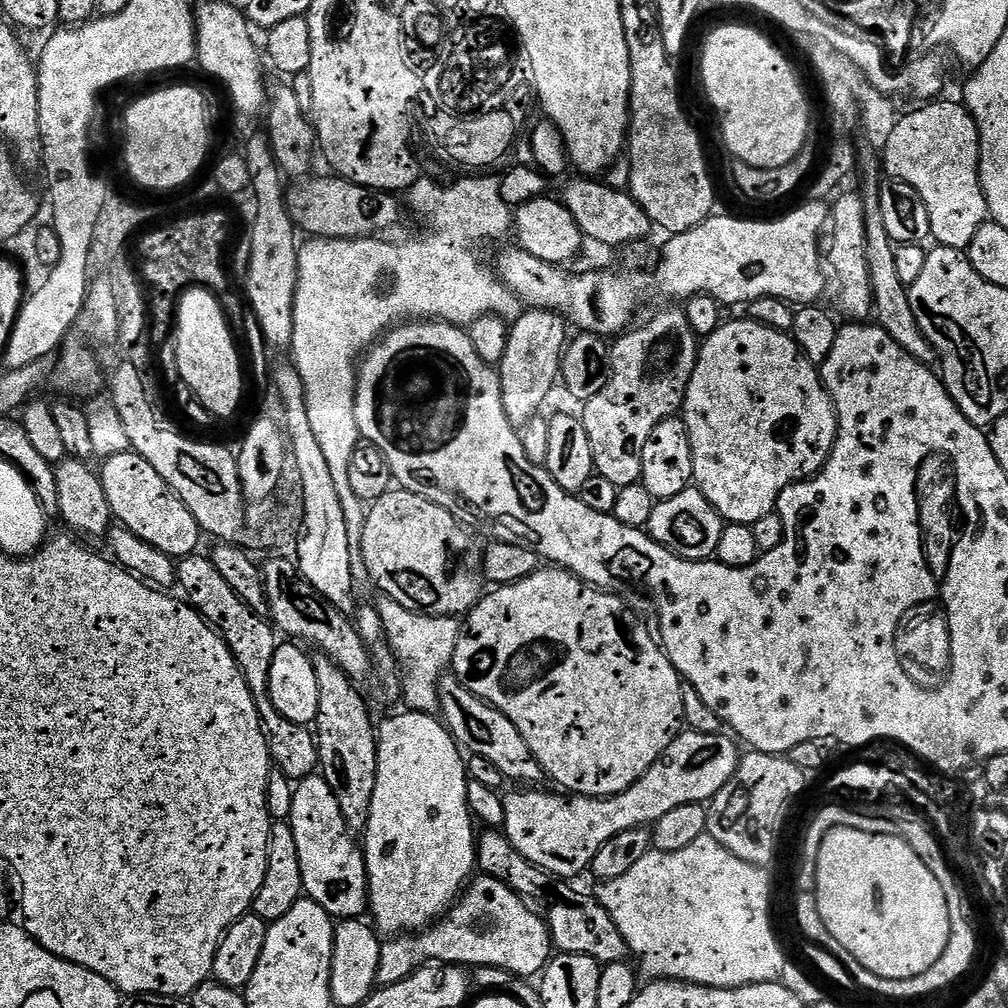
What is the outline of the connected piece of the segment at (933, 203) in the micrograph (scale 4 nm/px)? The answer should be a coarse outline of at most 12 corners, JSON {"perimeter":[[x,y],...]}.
{"perimeter":[[963,103],[901,115],[882,168],[922,194],[931,239],[967,250],[989,219]]}

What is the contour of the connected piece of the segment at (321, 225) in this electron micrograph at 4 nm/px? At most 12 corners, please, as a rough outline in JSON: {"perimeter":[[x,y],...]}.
{"perimeter":[[343,178],[289,187],[288,213],[321,240],[372,238],[395,195]]}

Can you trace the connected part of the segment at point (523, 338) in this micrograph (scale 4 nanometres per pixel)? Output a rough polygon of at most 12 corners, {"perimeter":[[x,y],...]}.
{"perimeter":[[555,312],[511,321],[498,371],[520,430],[562,376],[569,325]]}

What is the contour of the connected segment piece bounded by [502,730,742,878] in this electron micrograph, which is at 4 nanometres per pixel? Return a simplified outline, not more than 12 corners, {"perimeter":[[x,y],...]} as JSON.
{"perimeter":[[681,731],[616,796],[503,797],[509,842],[557,878],[730,782],[731,735]]}

